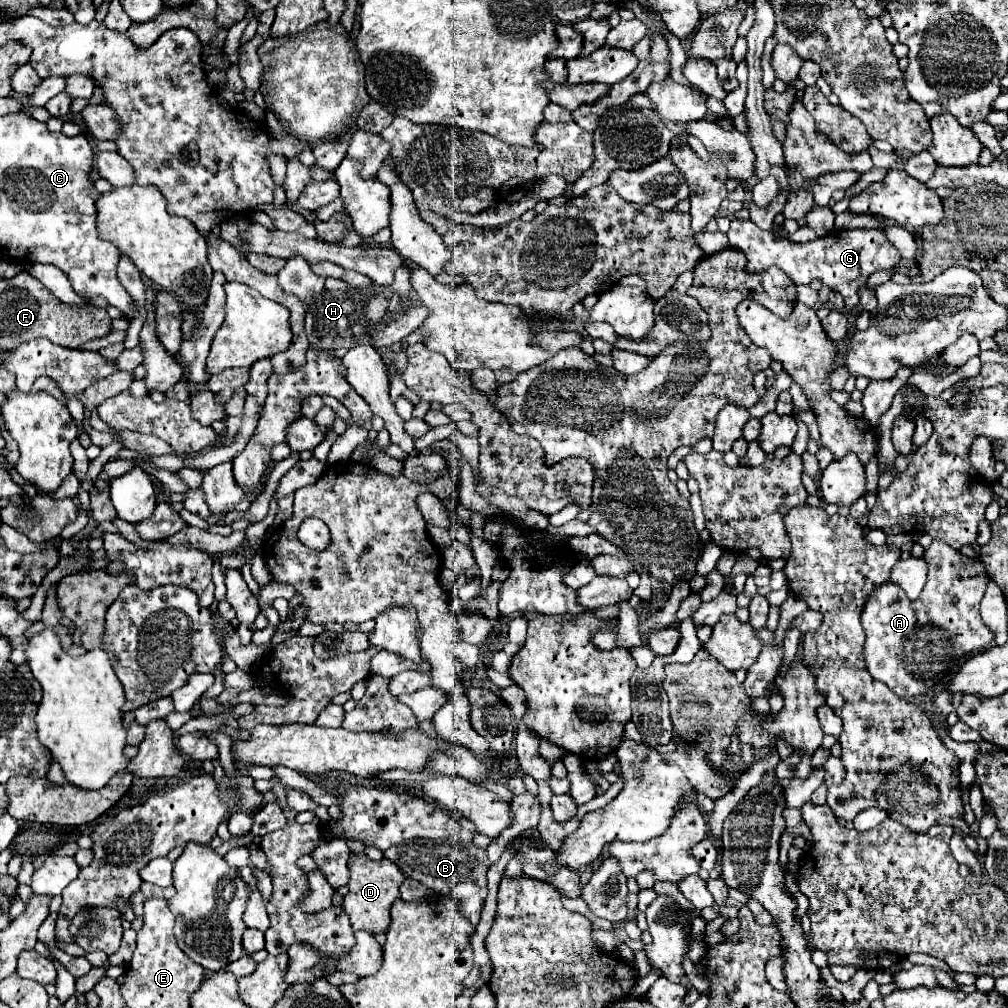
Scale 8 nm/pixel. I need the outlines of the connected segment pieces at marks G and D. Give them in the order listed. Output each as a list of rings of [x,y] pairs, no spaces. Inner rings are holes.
[[[733,220],[727,236],[731,246],[747,256],[749,272],[761,272],[769,266],[779,266],[797,286],[821,280],[833,292],[839,292],[843,296],[847,308],[855,308],[859,304],[859,288],[873,272],[881,268],[895,268],[895,264],[901,260],[897,248],[881,230],[835,230],[829,236],[817,238],[813,242],[797,244],[783,236],[757,228],[751,220]]]
[[[351,854],[349,860],[349,870],[351,870],[351,880],[349,880],[349,894],[343,900],[343,910],[351,918],[353,930],[365,930],[371,934],[381,934],[387,932],[391,924],[389,908],[391,904],[399,898],[399,886],[405,880],[403,872],[387,858],[381,860],[371,860],[365,854]]]

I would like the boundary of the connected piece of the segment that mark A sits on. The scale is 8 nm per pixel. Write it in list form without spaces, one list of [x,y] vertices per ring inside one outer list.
[[[933,540],[923,558],[929,564],[929,574],[917,600],[909,600],[895,582],[887,582],[885,590],[881,588],[877,596],[867,598],[861,616],[867,636],[867,670],[899,698],[913,698],[933,690],[933,684],[945,682],[963,658],[987,650],[995,638],[979,616],[979,602],[989,582],[981,560],[971,560],[941,540]]]

